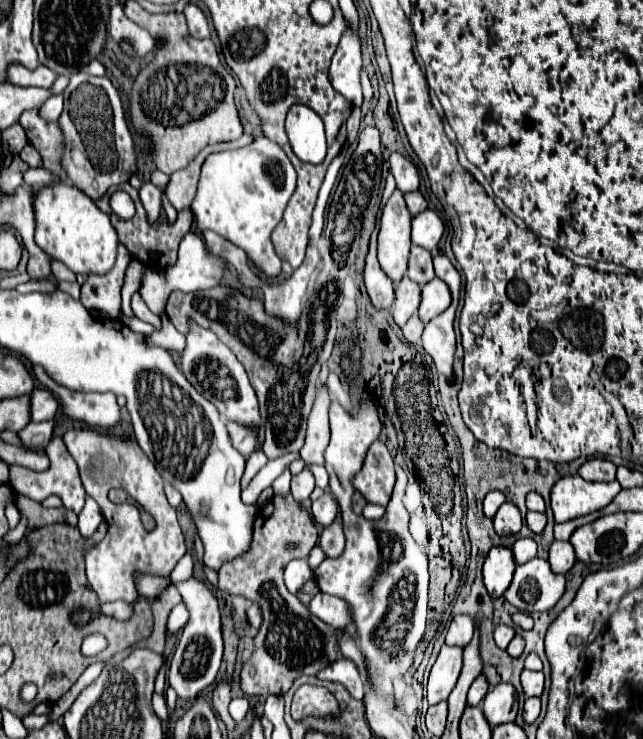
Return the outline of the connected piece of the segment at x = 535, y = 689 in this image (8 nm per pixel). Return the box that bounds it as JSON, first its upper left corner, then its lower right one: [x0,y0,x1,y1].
[521,669,545,697]

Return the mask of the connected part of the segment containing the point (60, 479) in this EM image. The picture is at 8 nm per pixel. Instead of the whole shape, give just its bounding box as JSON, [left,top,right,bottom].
[11,437,85,513]

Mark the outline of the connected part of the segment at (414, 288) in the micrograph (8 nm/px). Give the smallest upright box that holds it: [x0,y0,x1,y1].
[393,277,421,327]

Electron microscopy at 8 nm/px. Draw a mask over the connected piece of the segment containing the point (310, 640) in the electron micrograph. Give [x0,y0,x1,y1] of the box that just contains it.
[219,493,339,695]

